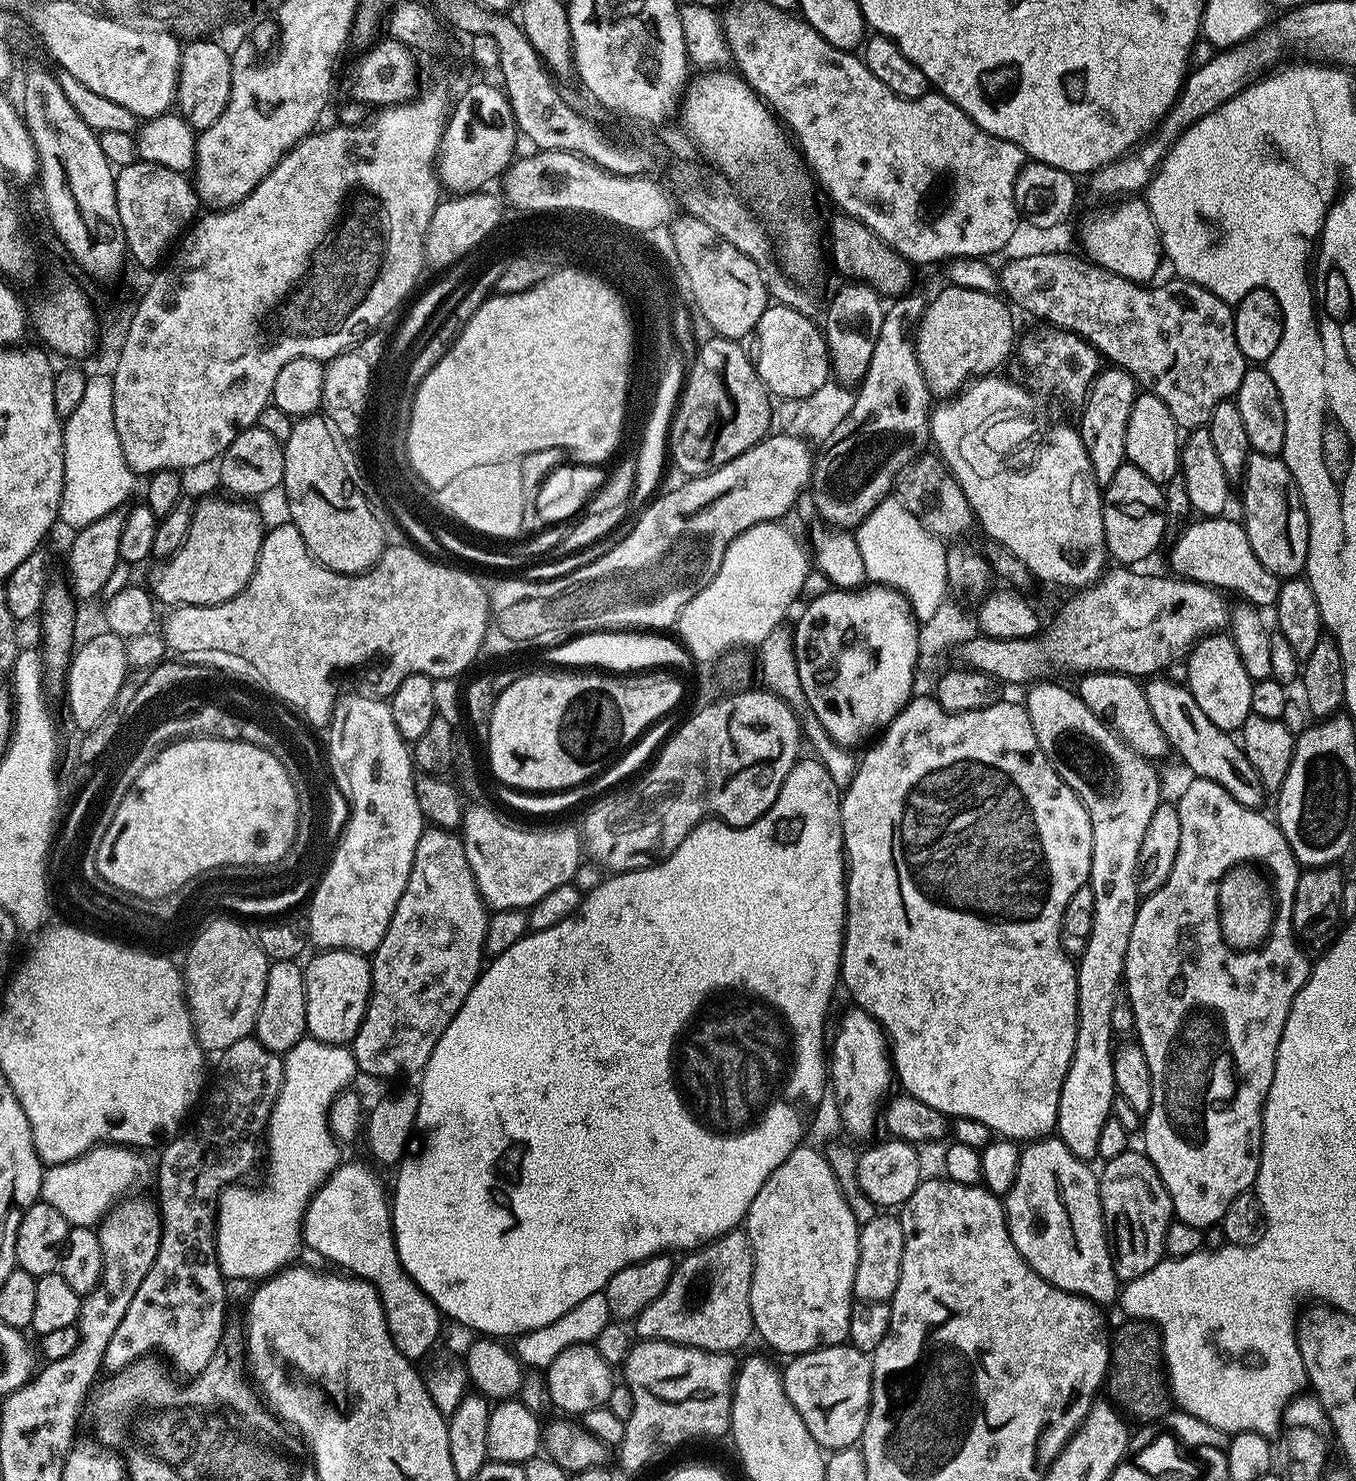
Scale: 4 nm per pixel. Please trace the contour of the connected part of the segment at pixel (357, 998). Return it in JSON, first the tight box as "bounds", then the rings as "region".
{"bounds":[303,950,372,1045],"region":[[[320,950],[315,955],[309,964],[303,965],[304,1027],[307,1035],[321,1044],[343,1045],[350,1036],[348,1011],[352,1004],[362,1006],[368,1001],[372,984],[370,964],[356,950]]]}

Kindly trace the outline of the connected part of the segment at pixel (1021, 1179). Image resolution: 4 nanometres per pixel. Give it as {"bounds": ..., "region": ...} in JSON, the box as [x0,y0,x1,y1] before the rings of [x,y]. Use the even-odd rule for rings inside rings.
{"bounds":[1008,1138,1118,1306],"region":[[[1059,1138],[1048,1139],[1037,1139],[1021,1151],[1016,1176],[1013,1178],[1012,1184],[1018,1184],[1018,1188],[1022,1188],[1026,1194],[1032,1194],[1032,1198],[1036,1200],[1038,1198],[1038,1180],[1056,1180],[1056,1176],[1060,1178],[1062,1188],[1066,1192],[1066,1200],[1076,1210],[1074,1228],[1076,1228],[1080,1246],[1086,1248],[1082,1252],[1088,1252],[1088,1264],[1082,1262],[1082,1258],[1076,1254],[1074,1246],[1068,1246],[1064,1250],[1040,1250],[1040,1230],[1036,1230],[1034,1234],[1008,1233],[1014,1246],[1020,1251],[1020,1257],[1041,1278],[1050,1281],[1056,1288],[1086,1296],[1097,1305],[1103,1306],[1112,1295],[1112,1299],[1117,1295],[1118,1284],[1116,1288],[1116,1276],[1110,1269],[1098,1269],[1100,1252],[1093,1240],[1096,1236],[1096,1224],[1098,1228],[1098,1180],[1093,1173],[1092,1176],[1088,1173],[1088,1168],[1084,1165],[1087,1163],[1081,1157],[1073,1155],[1072,1151]],[[1054,1172],[1056,1172],[1056,1176],[1054,1176]]]}

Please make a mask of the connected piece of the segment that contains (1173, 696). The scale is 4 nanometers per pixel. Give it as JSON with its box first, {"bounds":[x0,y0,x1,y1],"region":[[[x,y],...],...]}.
{"bounds":[1143,677,1262,807],"region":[[[1162,677],[1149,679],[1143,692],[1151,714],[1166,737],[1167,745],[1178,752],[1195,777],[1222,785],[1240,805],[1253,807],[1258,803],[1256,801],[1259,800],[1262,790],[1255,782],[1251,764],[1244,759],[1243,749],[1226,741],[1230,738],[1229,733],[1214,726],[1214,722],[1203,714],[1194,702],[1192,693],[1183,685],[1178,686],[1160,678]]]}

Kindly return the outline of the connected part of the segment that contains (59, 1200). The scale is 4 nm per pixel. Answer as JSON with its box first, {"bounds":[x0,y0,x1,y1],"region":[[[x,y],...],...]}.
{"bounds":[39,1147,114,1226],"region":[[[97,1147],[65,1164],[45,1167],[39,1199],[61,1215],[69,1226],[95,1225],[114,1200],[108,1194],[108,1168],[112,1168],[112,1152],[99,1152]]]}

